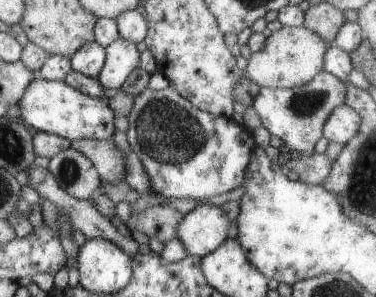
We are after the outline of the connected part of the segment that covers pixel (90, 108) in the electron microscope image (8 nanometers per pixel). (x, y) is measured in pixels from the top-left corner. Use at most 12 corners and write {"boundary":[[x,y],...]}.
{"boundary":[[35,78],[17,102],[36,132],[109,140],[107,100]]}

